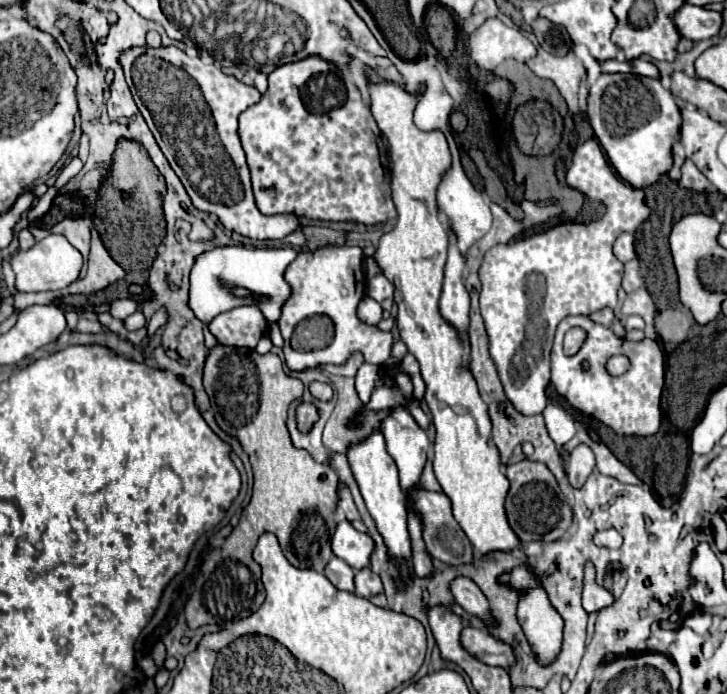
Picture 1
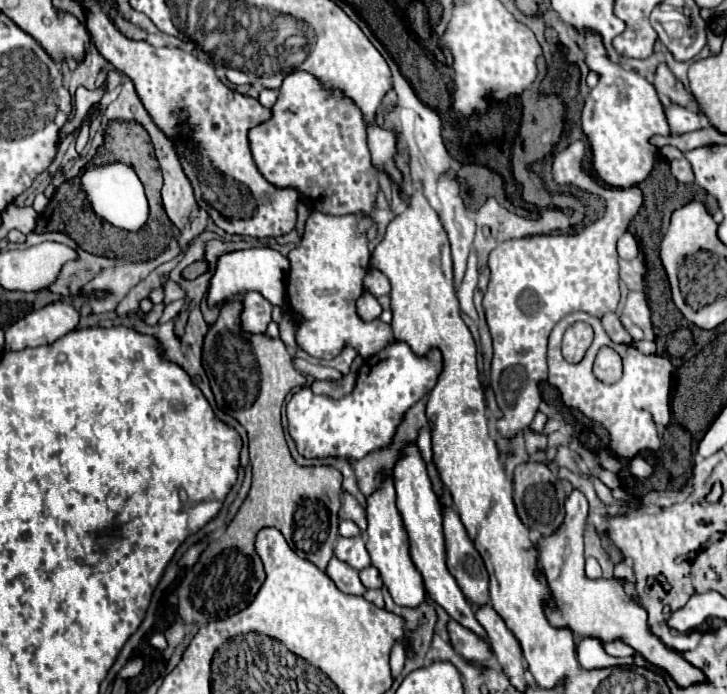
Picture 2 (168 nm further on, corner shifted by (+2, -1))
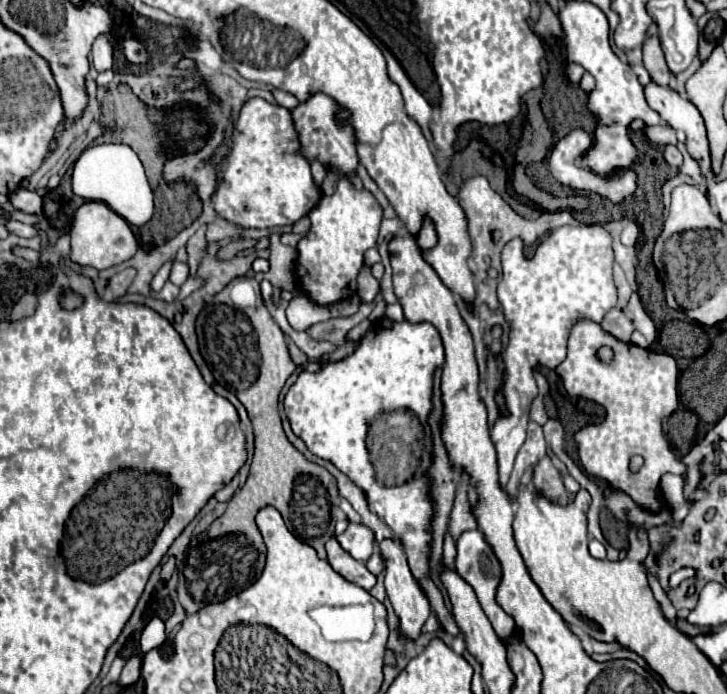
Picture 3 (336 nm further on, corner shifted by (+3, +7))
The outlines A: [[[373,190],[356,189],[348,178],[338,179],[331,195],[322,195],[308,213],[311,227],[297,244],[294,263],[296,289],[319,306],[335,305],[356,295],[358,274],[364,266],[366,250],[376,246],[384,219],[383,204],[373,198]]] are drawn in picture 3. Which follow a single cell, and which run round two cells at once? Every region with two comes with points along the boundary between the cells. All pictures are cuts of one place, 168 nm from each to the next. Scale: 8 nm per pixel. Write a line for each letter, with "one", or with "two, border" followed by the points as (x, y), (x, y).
A: one

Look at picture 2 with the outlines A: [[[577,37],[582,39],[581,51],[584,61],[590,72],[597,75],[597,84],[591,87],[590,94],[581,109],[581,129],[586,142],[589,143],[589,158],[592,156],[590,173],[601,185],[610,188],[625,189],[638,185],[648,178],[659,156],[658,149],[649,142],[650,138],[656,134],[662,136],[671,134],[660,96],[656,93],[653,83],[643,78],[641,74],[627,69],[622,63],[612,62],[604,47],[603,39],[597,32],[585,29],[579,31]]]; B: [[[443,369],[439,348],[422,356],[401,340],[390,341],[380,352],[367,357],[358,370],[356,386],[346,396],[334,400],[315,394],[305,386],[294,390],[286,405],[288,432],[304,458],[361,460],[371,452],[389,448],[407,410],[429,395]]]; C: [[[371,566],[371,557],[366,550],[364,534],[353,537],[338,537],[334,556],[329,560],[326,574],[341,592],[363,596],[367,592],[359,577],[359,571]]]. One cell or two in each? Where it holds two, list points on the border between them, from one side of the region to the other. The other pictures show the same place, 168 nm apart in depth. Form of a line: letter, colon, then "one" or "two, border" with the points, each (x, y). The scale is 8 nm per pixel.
A: one
B: one
C: two, border (334, 555), (347, 563), (359, 570)

